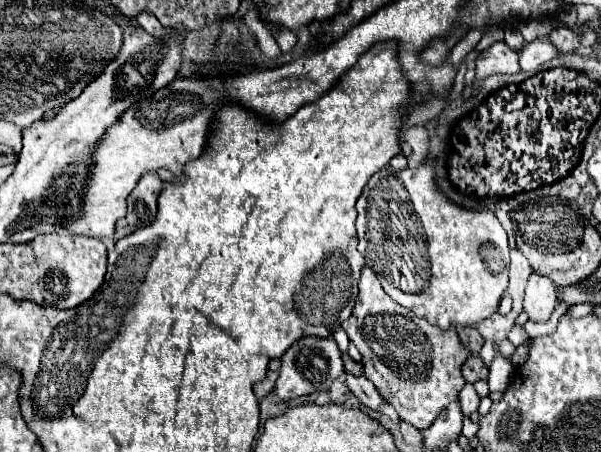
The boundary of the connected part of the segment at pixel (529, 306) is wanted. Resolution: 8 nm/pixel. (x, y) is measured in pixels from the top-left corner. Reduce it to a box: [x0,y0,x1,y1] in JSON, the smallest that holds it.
[525,273,557,321]

